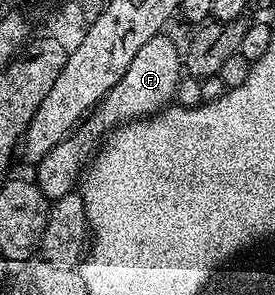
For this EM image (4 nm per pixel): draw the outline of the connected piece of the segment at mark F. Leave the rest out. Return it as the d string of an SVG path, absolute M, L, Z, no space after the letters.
M168 34L151 38L135 54L131 66L115 82L115 86L103 97L91 115L80 125L81 140L77 134L70 134L63 142L51 146L41 160L36 161L37 176L35 183L49 201L63 198L63 194L74 191L83 175L83 169L92 161L103 137L120 124L154 115L174 103L177 83L183 77L183 52Z

